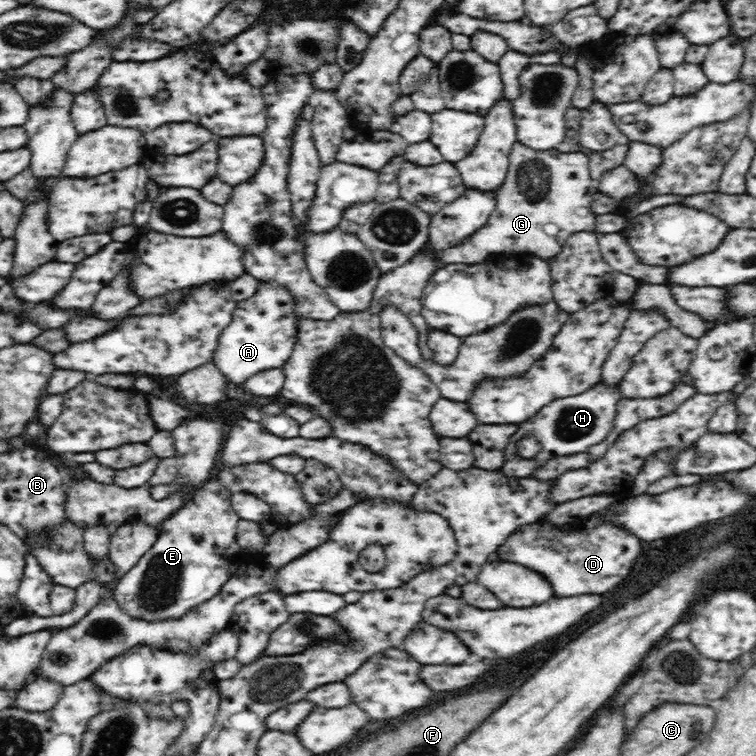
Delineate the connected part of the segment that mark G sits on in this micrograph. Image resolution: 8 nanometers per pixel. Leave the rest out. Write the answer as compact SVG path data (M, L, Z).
M514 143L509 168L502 186L495 192L495 209L486 224L464 242L439 255L442 265L482 264L496 256L526 253L548 261L560 254L564 242L577 232L594 232L595 218L590 202L598 192L598 182L589 173L589 158L583 152L532 150Z

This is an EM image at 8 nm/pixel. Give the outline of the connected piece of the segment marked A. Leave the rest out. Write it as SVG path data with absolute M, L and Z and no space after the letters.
M258 280L258 290L254 292L254 296L237 302L232 322L222 330L222 335L218 338L213 359L218 371L230 383L243 384L261 371L281 368L286 364L296 344L297 320L300 319L295 315L293 298L285 288L273 282Z

